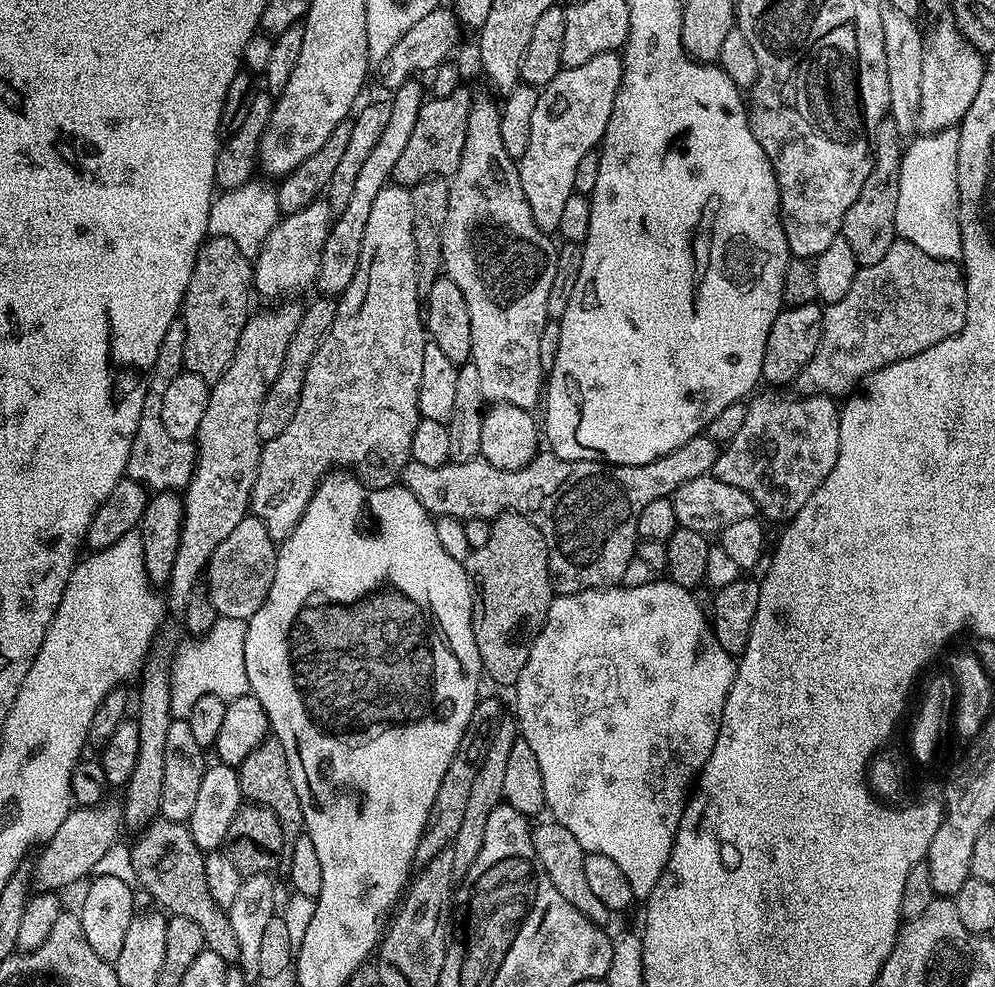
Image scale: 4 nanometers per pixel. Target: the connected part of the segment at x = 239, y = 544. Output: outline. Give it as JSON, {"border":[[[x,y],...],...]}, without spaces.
{"border":[[[251,514],[245,516],[230,537],[218,546],[206,569],[206,587],[208,598],[221,619],[246,622],[261,609],[273,586],[277,551],[276,542],[270,538],[265,524]]]}

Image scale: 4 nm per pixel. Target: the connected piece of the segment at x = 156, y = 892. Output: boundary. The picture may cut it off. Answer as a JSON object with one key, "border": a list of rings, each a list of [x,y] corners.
{"border":[[[157,818],[137,836],[140,837],[130,844],[136,884],[144,887],[156,903],[153,905],[159,906],[165,913],[190,918],[190,922],[202,930],[207,951],[229,962],[238,961],[238,941],[234,939],[230,918],[227,911],[210,898],[210,890],[206,890],[205,853],[193,842],[187,823]]]}

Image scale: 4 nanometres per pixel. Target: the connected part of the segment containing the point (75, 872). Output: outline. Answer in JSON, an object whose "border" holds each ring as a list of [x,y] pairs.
{"border":[[[111,798],[105,799],[92,808],[73,807],[66,822],[54,830],[54,834],[43,845],[40,857],[34,860],[34,884],[40,890],[61,890],[79,882],[83,876],[95,873],[99,860],[118,842],[116,836],[122,832],[124,810]]]}

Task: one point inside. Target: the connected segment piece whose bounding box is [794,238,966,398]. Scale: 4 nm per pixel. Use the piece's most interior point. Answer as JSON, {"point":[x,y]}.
{"point":[905,303]}

